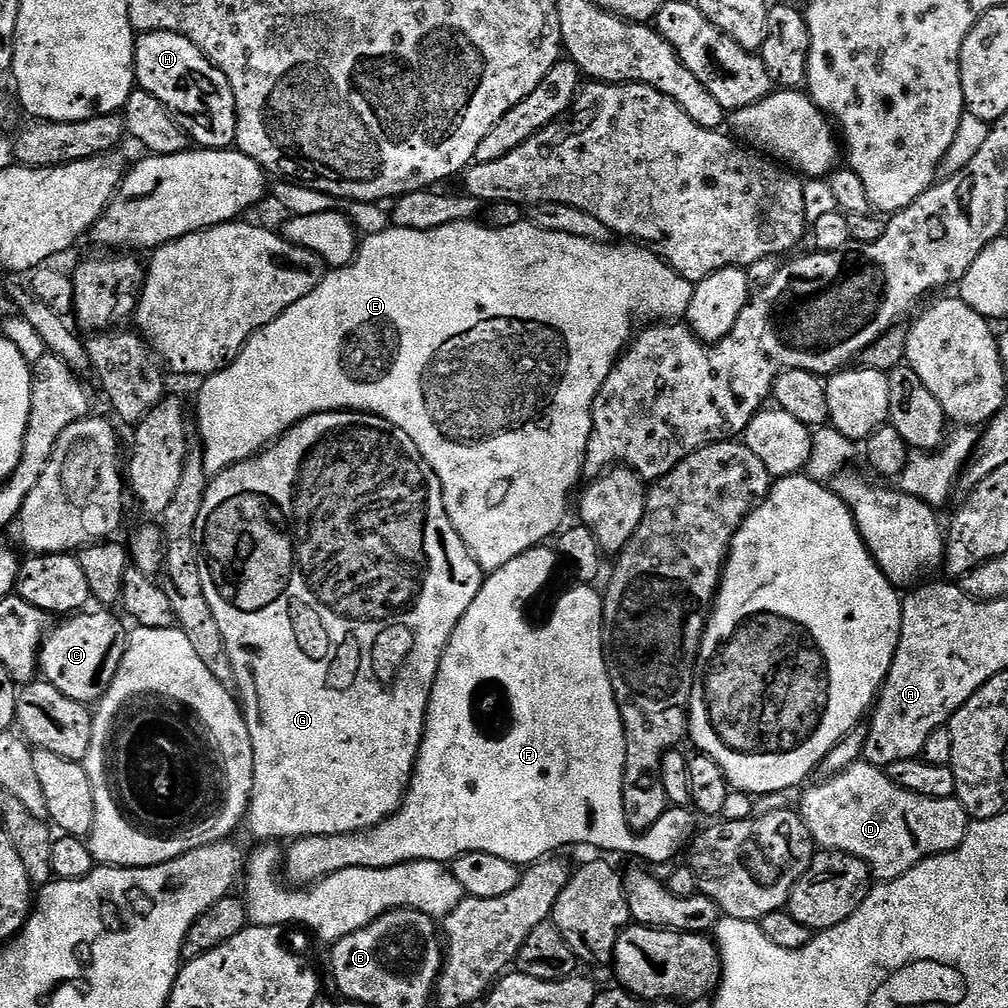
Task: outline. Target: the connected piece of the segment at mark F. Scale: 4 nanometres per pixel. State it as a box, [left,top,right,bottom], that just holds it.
[282,546,698,886]

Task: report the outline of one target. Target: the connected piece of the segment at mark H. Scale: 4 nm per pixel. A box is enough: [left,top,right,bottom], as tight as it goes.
[136,32,236,149]

